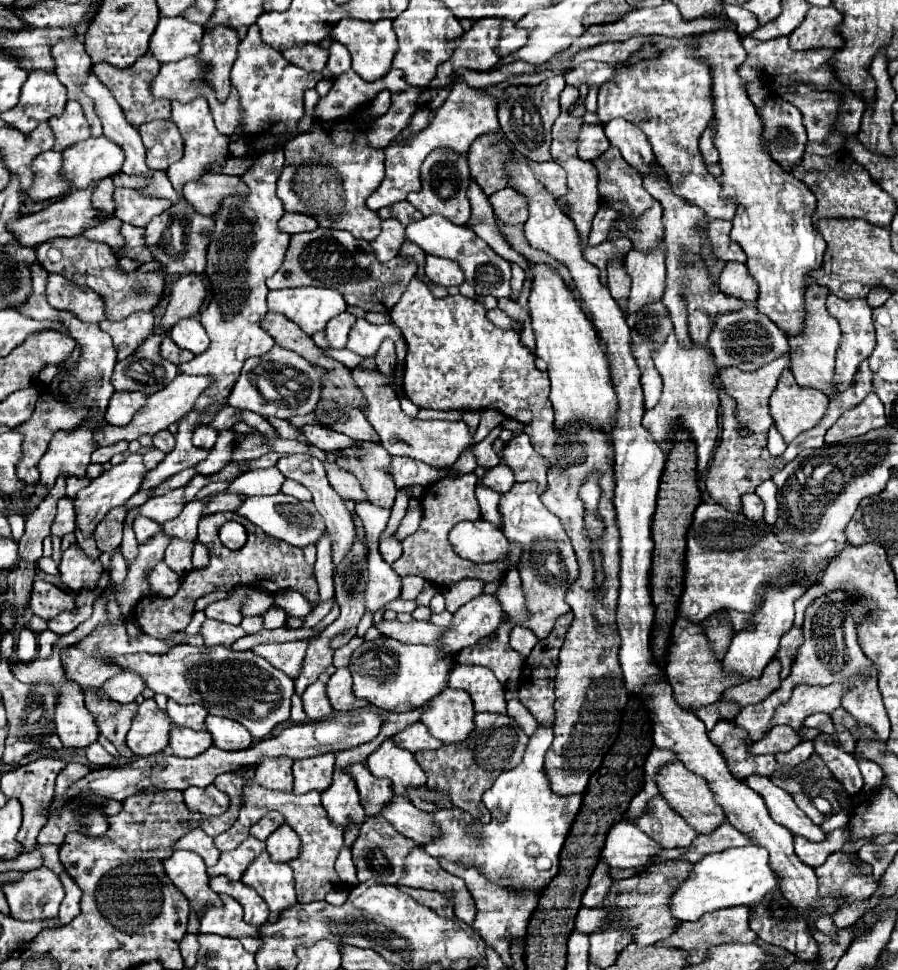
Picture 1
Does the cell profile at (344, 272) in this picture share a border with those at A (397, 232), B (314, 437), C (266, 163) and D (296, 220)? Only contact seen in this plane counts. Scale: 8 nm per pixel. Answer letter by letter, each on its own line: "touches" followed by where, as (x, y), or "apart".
A: touches (377, 258)
B: apart
C: touches (279, 266)
D: touches (304, 231)

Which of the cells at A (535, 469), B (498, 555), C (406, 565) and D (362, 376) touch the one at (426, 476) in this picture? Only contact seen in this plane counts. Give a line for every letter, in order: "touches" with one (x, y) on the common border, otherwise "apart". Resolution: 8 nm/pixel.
A: apart
B: apart
C: touches (437, 480)
D: touches (420, 462)

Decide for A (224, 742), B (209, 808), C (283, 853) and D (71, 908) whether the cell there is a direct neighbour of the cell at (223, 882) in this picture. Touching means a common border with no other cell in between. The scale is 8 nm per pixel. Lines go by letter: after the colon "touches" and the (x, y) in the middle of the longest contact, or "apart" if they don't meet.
A: apart
B: apart
C: apart
D: apart

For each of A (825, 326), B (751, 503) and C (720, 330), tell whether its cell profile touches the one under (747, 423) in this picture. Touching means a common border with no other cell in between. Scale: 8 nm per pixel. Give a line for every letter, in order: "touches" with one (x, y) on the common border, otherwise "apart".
A: touches (790, 361)
B: apart
C: touches (756, 369)

